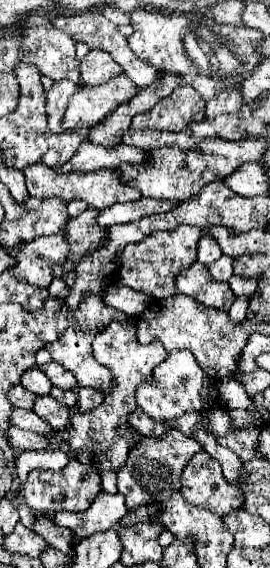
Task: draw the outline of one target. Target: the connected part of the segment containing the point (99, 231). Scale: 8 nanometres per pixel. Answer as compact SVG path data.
M87 208L79 216L67 218L67 228L65 228L63 234L69 242L71 258L75 262L79 262L89 250L93 250L107 236L107 230L97 226L95 216L97 216L97 210Z

